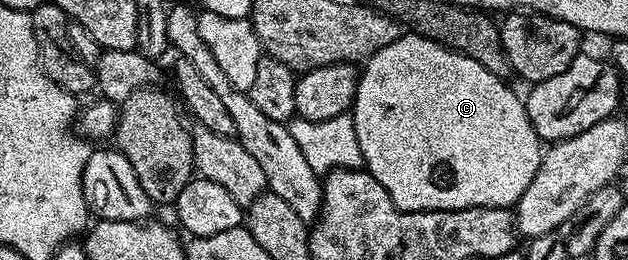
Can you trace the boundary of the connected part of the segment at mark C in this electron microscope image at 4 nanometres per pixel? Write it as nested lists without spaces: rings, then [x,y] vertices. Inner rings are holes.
[[[402,34],[391,46],[383,46],[368,60],[364,61],[357,82],[357,96],[353,100],[351,115],[355,126],[355,138],[359,138],[359,150],[365,159],[364,167],[387,190],[391,202],[403,212],[442,212],[443,210],[463,210],[464,208],[508,208],[512,209],[517,200],[531,186],[531,178],[541,165],[543,142],[535,134],[531,122],[527,118],[525,101],[516,96],[505,85],[502,77],[491,74],[475,58],[467,58],[462,52],[454,52],[452,48],[444,48],[426,36]]]

